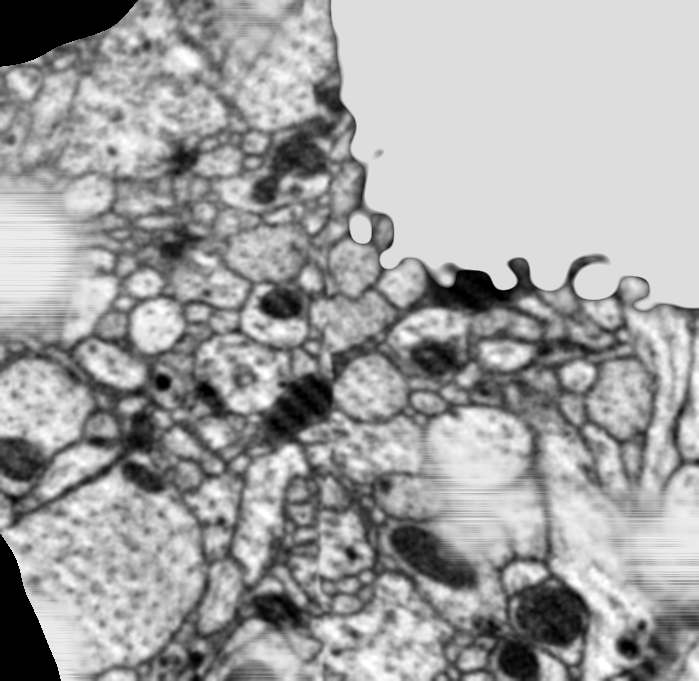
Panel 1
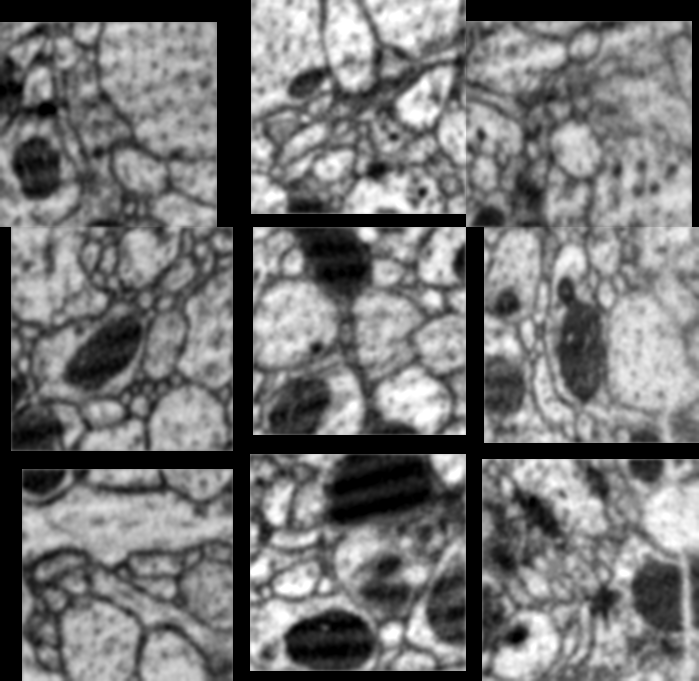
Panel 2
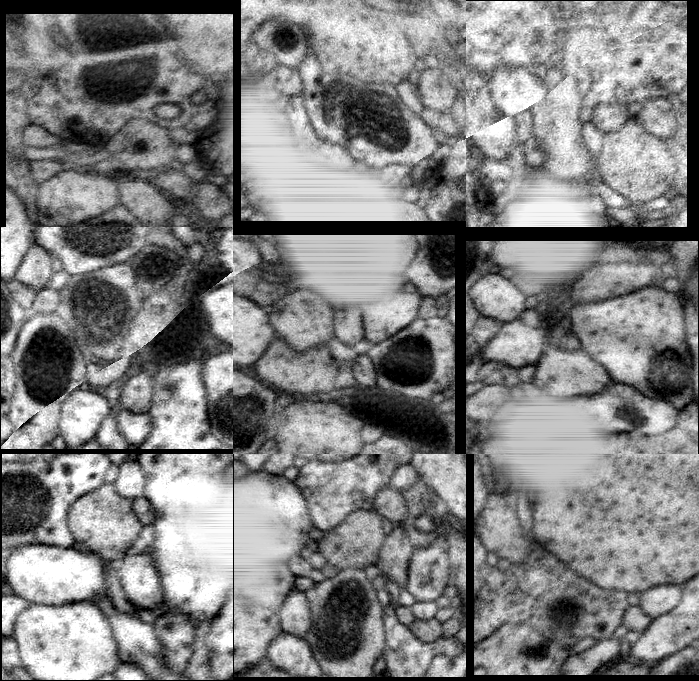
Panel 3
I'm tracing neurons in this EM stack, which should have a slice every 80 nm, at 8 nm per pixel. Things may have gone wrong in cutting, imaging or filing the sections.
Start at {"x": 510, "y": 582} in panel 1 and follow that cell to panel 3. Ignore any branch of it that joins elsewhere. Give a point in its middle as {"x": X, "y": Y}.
{"x": 292, "y": 653}

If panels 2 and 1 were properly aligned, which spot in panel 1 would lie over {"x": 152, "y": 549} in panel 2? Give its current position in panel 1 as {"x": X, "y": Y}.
{"x": 597, "y": 485}

